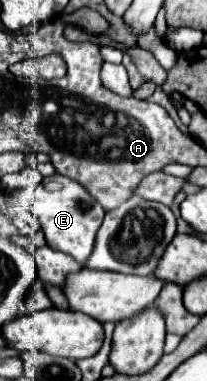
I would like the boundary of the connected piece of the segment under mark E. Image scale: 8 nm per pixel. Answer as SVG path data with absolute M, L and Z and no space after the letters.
M53 174L49 178L43 178L41 186L37 188L37 218L45 232L47 246L51 246L53 250L71 254L83 266L93 254L95 236L103 222L103 216L105 216L105 210L101 210L99 202L91 198L91 194L79 182L67 176Z

